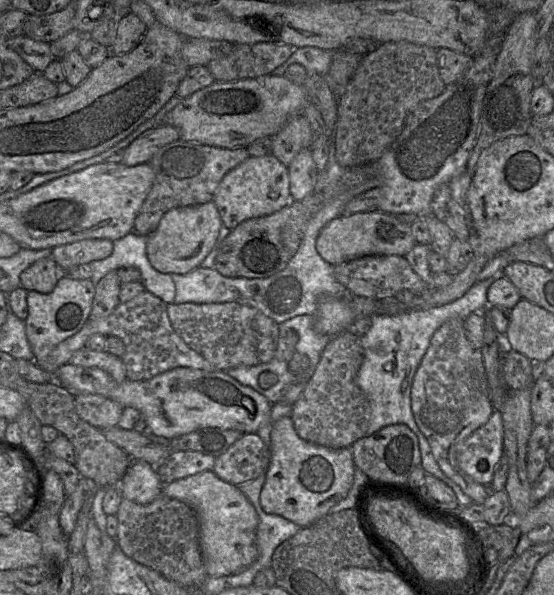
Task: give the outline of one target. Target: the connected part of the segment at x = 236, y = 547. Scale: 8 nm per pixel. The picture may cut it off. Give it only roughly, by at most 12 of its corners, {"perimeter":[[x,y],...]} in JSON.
{"perimeter":[[212,471],[163,486],[199,519],[209,577],[258,557],[258,516]]}

